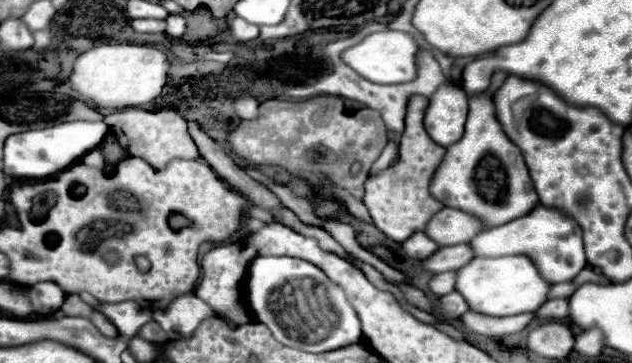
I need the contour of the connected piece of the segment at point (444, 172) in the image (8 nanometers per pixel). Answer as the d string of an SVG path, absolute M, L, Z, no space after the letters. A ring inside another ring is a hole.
M479 92L469 96L465 134L457 144L447 148L445 160L431 182L431 194L451 208L459 208L481 218L485 228L521 218L539 202L521 150L505 136L489 94Z

